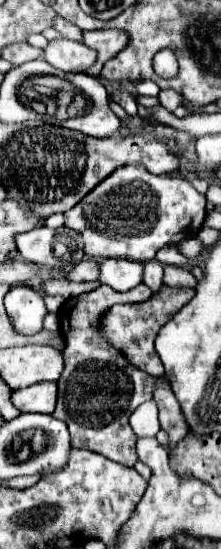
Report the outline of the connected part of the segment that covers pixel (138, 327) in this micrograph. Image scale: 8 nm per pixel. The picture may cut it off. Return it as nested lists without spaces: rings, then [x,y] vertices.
[[[162,286],[150,300],[140,302],[140,304],[128,304],[128,306],[112,306],[108,312],[104,312],[104,316],[100,318],[98,324],[98,332],[102,334],[102,338],[112,344],[114,348],[118,348],[130,364],[134,364],[136,368],[152,374],[152,376],[164,376],[164,366],[154,350],[154,338],[158,334],[158,330],[188,302],[192,300],[194,290],[192,288],[172,288],[172,286]]]

